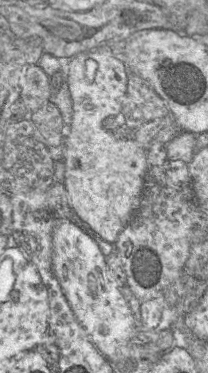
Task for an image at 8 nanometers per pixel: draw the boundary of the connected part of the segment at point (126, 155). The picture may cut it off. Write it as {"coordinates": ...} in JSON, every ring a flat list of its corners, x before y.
{"coordinates":[[90,50,87,52,82,52,77,54,72,58,58,58,58,59,69,59,67,61,67,78,68,78,68,87,73,105,73,117,71,124,66,128,65,131,65,143,64,143,64,157,63,162,65,164,65,175,63,184,65,185,68,197,69,204,73,211,78,215,78,217,90,226,90,228,103,240,108,243,114,244,122,231,125,225,131,220,134,215,138,203,140,201,141,192,143,189,144,179,148,168,150,167,147,163,146,150,142,148,135,140,122,140,115,137,112,133,106,131,103,128,102,122,105,118,110,116,117,116,121,114,123,107,124,96,127,90,127,81,128,81,128,67,125,61,118,56,113,55,107,50]]}

